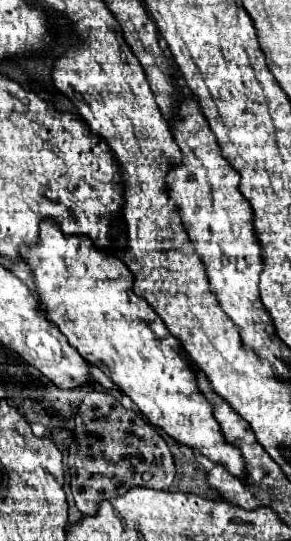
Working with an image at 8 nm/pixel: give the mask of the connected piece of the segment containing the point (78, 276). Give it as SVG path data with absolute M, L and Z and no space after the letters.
M41 220L37 244L21 246L19 254L21 260L31 268L35 284L33 294L39 298L39 310L49 322L61 328L61 334L67 336L69 344L77 348L77 352L81 352L89 364L99 366L117 384L117 388L137 404L141 414L153 426L165 430L177 442L197 448L211 462L223 464L231 474L243 476L241 450L225 442L219 422L213 418L211 404L205 400L195 382L193 368L185 358L179 356L181 342L171 336L165 322L157 316L149 302L133 292L133 274L117 254L107 248L97 248L87 236L63 234L55 220Z

